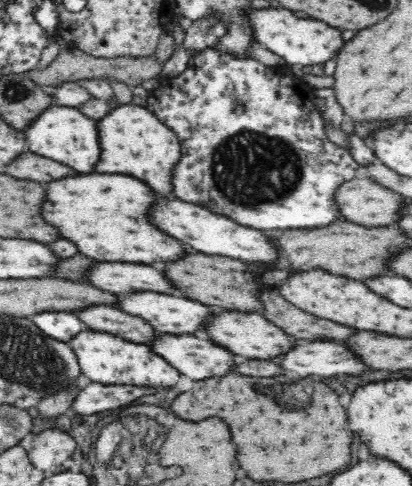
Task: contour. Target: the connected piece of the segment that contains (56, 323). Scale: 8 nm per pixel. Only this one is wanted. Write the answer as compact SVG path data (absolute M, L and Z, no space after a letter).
M65 311L37 313L33 315L33 321L47 335L55 335L55 339L61 339L61 341L69 341L73 335L85 329L85 322L81 321L81 316L77 313L65 313Z

